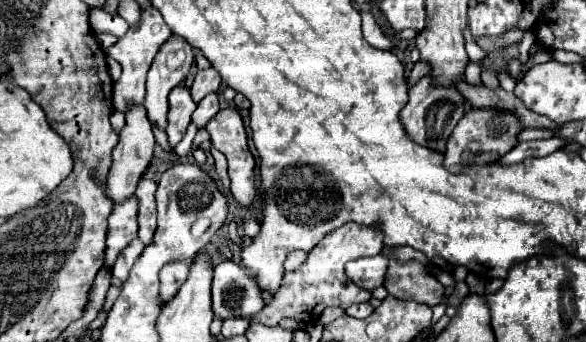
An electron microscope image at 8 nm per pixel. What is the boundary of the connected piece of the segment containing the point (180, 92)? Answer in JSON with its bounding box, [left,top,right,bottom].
[167,85,197,147]

